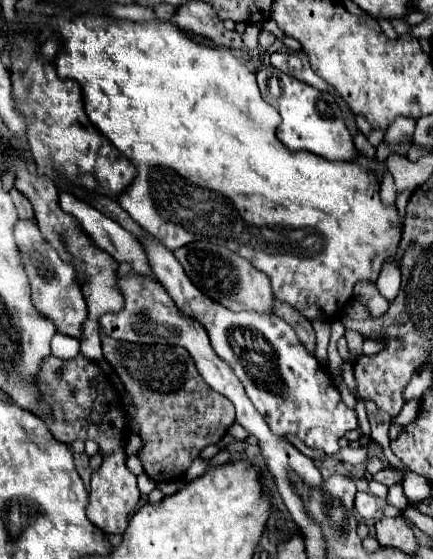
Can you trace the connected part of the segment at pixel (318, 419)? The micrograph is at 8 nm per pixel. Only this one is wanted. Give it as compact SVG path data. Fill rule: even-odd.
M147 239L143 249L147 251L157 281L167 289L169 297L175 299L179 311L187 313L207 329L211 347L229 363L237 379L243 383L253 407L265 417L269 429L279 437L295 435L307 447L337 453L339 439L347 431L357 429L357 415L343 403L337 387L331 385L333 381L325 367L303 347L291 325L275 315L271 317L249 311L233 313L225 309L189 281L175 255L161 241Z

